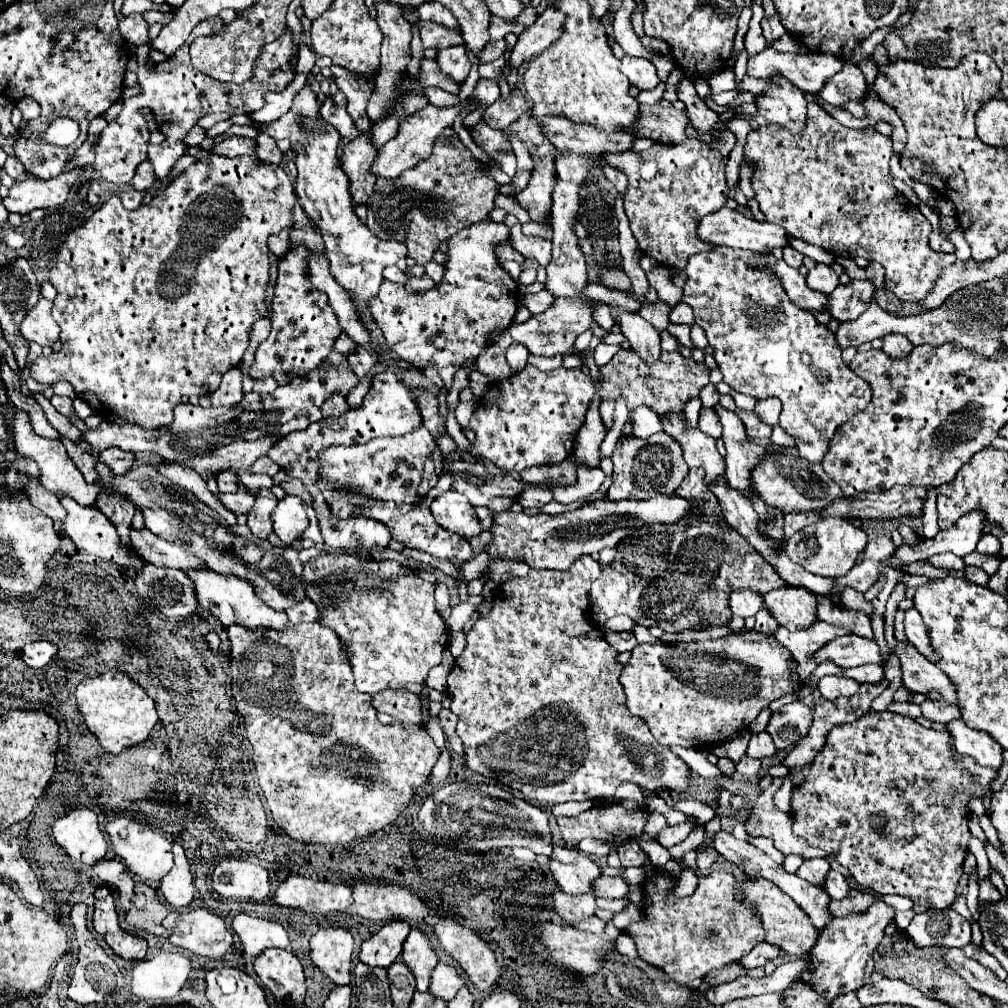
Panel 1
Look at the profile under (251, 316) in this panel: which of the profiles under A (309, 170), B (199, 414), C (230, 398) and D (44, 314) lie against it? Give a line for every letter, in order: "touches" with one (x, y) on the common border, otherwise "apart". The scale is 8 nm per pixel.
A: touches (295, 191)
B: touches (130, 424)
C: touches (221, 378)
D: touches (55, 320)

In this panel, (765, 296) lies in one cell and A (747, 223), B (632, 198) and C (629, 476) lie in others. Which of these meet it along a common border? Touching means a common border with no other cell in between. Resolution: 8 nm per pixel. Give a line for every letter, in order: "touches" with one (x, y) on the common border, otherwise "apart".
A: touches (740, 249)
B: touches (695, 254)
C: apart

